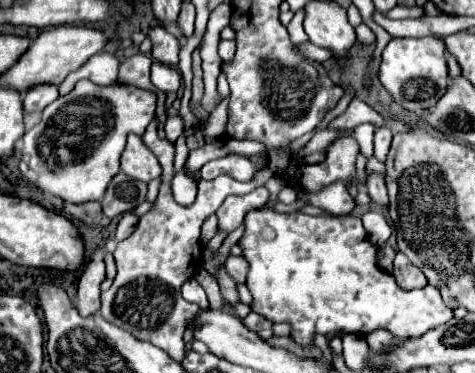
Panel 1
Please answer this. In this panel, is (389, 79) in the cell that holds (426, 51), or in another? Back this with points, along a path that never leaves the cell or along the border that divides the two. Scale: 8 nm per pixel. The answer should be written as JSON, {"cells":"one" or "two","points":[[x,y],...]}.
{"cells":"one","points":[[403,59]]}

